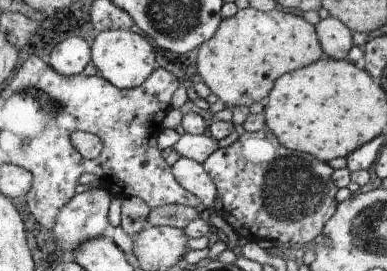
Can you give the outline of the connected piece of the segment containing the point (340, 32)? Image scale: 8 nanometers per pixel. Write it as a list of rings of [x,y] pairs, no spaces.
[[[332,16],[321,19],[315,27],[326,57],[346,60],[348,51],[354,46],[351,28]]]

